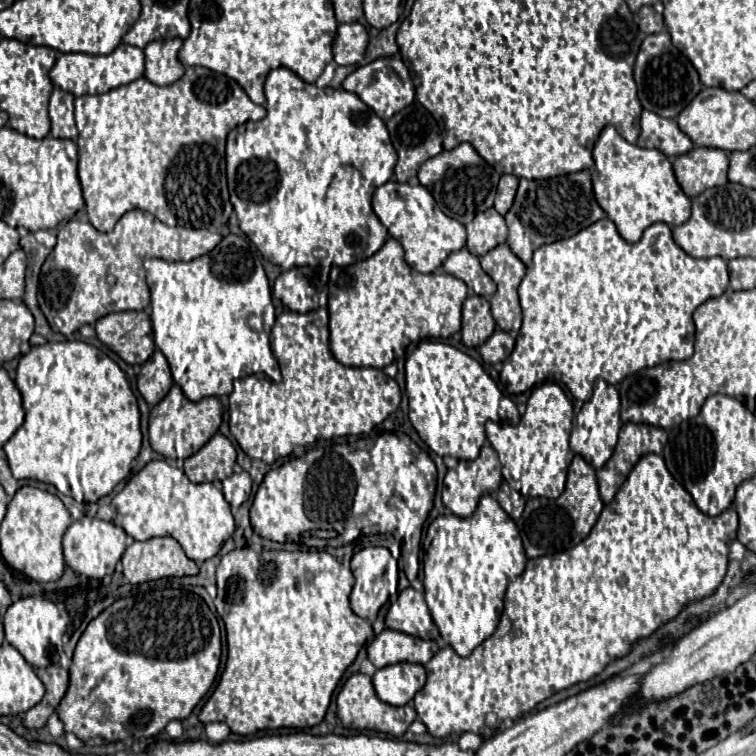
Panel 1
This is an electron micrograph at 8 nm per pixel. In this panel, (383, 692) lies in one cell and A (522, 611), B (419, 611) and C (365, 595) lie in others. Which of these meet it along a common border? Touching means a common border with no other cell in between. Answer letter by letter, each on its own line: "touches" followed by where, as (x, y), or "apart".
A: touches (423, 685)
B: apart
C: apart

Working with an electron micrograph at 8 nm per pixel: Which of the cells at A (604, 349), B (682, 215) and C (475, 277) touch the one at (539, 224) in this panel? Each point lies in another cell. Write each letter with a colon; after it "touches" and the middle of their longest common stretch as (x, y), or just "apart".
A: touches (562, 239)
B: touches (595, 195)
C: apart

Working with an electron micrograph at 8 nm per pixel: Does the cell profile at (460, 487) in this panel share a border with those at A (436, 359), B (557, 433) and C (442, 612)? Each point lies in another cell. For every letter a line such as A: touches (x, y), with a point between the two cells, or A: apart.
A: touches (477, 455)
B: touches (497, 458)
C: touches (473, 511)

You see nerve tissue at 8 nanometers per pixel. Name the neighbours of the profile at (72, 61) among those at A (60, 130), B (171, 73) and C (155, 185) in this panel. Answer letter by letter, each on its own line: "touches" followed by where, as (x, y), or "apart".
A: touches (65, 90)
B: touches (144, 61)
C: touches (110, 88)

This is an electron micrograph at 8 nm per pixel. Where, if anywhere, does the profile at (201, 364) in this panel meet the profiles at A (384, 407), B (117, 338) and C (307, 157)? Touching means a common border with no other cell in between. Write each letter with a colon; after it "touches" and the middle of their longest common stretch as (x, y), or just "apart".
A: touches (262, 374)
B: touches (151, 328)
C: touches (254, 245)

